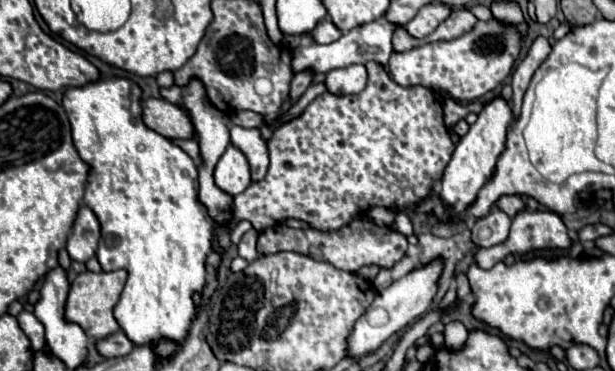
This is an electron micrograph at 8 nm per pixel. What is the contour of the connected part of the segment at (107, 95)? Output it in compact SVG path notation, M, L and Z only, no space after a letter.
M101 76L95 82L89 82L81 88L67 88L65 96L63 96L63 108L67 112L67 118L71 122L71 132L73 132L73 142L75 148L79 152L79 156L91 166L91 174L89 174L89 182L85 188L85 204L95 212L95 216L101 222L101 242L97 248L97 258L99 264L105 272L109 270L119 270L125 268L129 272L127 276L127 284L121 292L121 298L115 306L115 320L119 322L119 326L125 330L125 334L129 336L129 340L133 344L147 344L147 342L155 342L157 338L175 338L179 342L183 342L183 338L187 336L189 328L191 328L191 320L195 316L195 304L191 300L193 292L201 290L205 284L205 258L213 248L213 220L209 218L205 206L199 202L197 198L197 190L199 190L199 182L197 182L197 166L195 162L171 140L167 140L165 136L153 132L145 122L143 122L143 90L139 88L139 84L135 84L129 78L121 78L121 76Z

